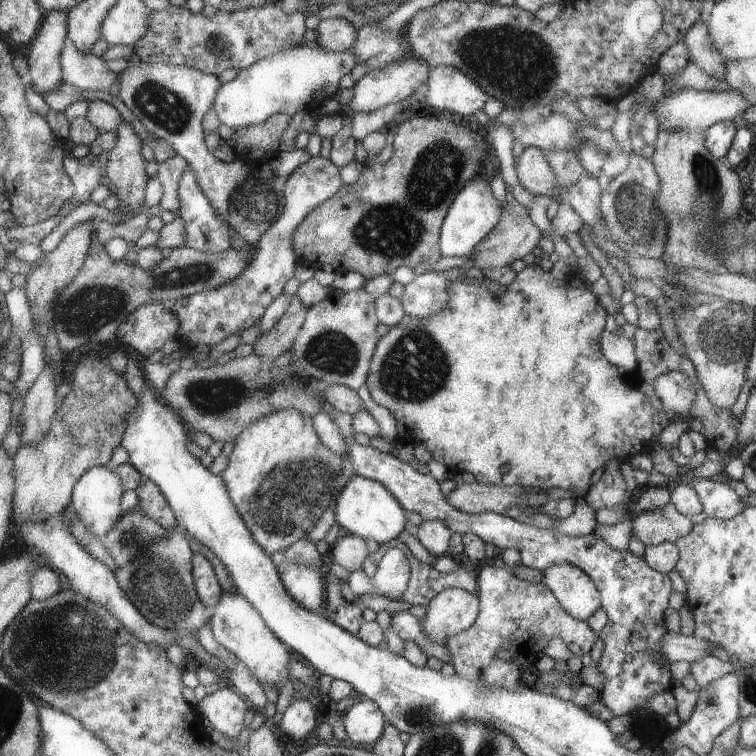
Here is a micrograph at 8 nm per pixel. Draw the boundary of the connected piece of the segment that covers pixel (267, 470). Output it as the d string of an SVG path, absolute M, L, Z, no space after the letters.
M294 409L274 411L249 424L233 444L227 467L220 472L220 476L256 542L271 556L278 550L285 551L300 539L322 540L334 526L334 508L339 494L346 489L348 478L340 472L340 458L324 446L318 436L314 417Z

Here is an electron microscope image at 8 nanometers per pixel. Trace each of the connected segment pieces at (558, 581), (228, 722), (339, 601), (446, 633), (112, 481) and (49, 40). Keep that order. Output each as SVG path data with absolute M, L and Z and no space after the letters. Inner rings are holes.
M556 563L540 572L543 574L540 584L550 588L568 614L586 621L596 610L602 608L600 590L580 567Z
M230 685L207 694L195 707L205 723L226 737L238 737L244 728L244 713L249 707Z
M329 572L326 574L325 581L328 606L324 606L321 614L331 619L332 622L336 622L345 631L358 636L362 628L362 605L350 604L350 601L344 600L340 592L340 580L334 578Z
M458 587L447 588L432 598L426 609L426 620L421 627L434 642L442 646L451 640L451 636L475 624L480 613L479 595Z
M111 464L92 467L83 474L82 478L79 478L71 496L71 506L89 533L102 540L105 534L114 528L116 521L123 516L119 504L124 491L121 480L113 471Z
M50 11L39 26L39 33L28 52L29 82L39 94L62 84L60 52L67 45L66 11Z

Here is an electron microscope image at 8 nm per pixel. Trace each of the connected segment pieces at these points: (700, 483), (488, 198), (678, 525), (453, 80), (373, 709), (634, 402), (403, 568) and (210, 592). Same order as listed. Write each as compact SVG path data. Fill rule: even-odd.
M691 478L690 484L699 493L703 511L711 519L734 518L746 506L744 499L719 478Z
M476 177L474 181L468 181L459 196L454 198L454 202L442 222L440 234L442 255L469 258L469 254L476 250L476 246L500 221L500 202L492 194L490 184L480 177Z
M670 502L664 507L651 511L642 511L632 522L632 534L645 545L657 545L663 542L675 543L692 529L690 518L680 514Z
M438 65L430 68L423 105L431 113L448 110L452 114L476 114L483 109L489 94L457 68Z
M371 700L354 703L341 716L348 738L359 748L373 750L383 736L386 718L379 706Z
M535 263L526 265L521 272L517 272L516 278L501 295L493 295L472 281L461 280L451 282L447 291L449 299L440 313L432 315L428 320L406 314L395 327L379 338L371 358L366 388L374 402L392 413L398 430L397 438L404 438L408 430L414 436L415 442L424 444L432 458L443 463L454 476L470 472L475 476L476 483L483 485L516 485L544 490L567 488L574 490L578 497L584 498L588 486L592 484L592 474L600 466L606 465L611 458L624 458L646 452L650 448L651 440L658 438L671 424L670 414L652 407L650 399L644 393L645 382L641 381L640 376L620 370L602 356L600 336L606 326L606 312L598 306L596 297L580 281L577 272L572 276L558 277ZM502 466L508 468L508 474L504 473Z
M390 549L382 555L374 576L366 580L362 572L350 573L346 575L346 582L354 590L354 595L367 592L390 600L399 600L408 588L410 569L404 552Z
M204 555L194 556L193 572L196 590L203 605L208 608L215 607L222 598L223 589L218 583L214 568Z

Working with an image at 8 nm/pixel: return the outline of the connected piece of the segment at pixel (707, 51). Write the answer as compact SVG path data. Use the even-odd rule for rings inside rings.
M694 23L686 33L683 41L690 50L691 62L696 63L710 76L720 81L725 80L725 60L713 48L706 23Z

